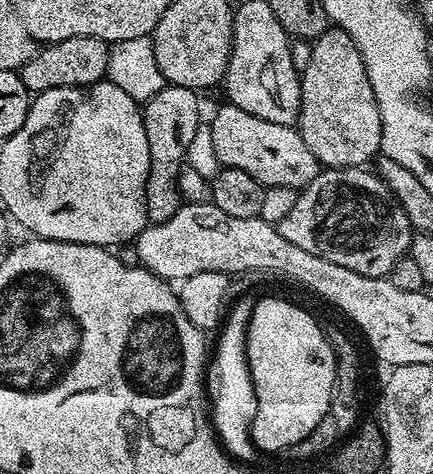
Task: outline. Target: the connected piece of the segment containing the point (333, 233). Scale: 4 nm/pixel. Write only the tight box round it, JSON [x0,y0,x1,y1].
[278,167,414,279]

